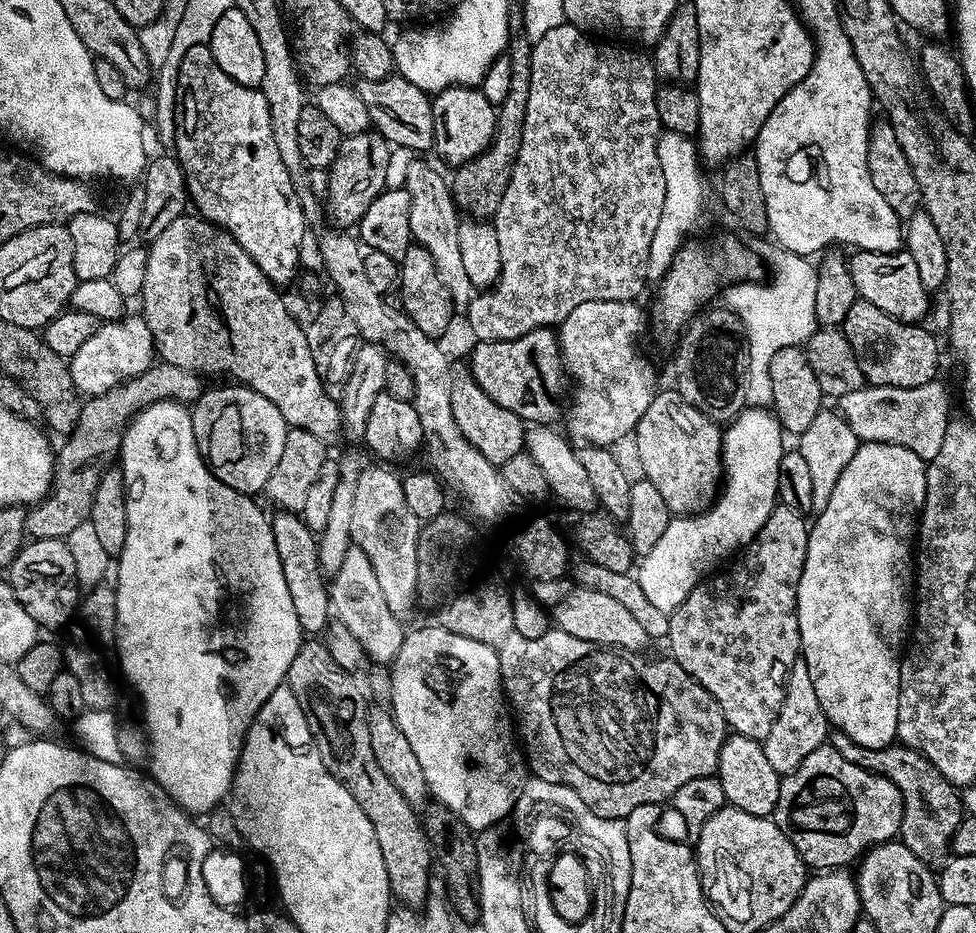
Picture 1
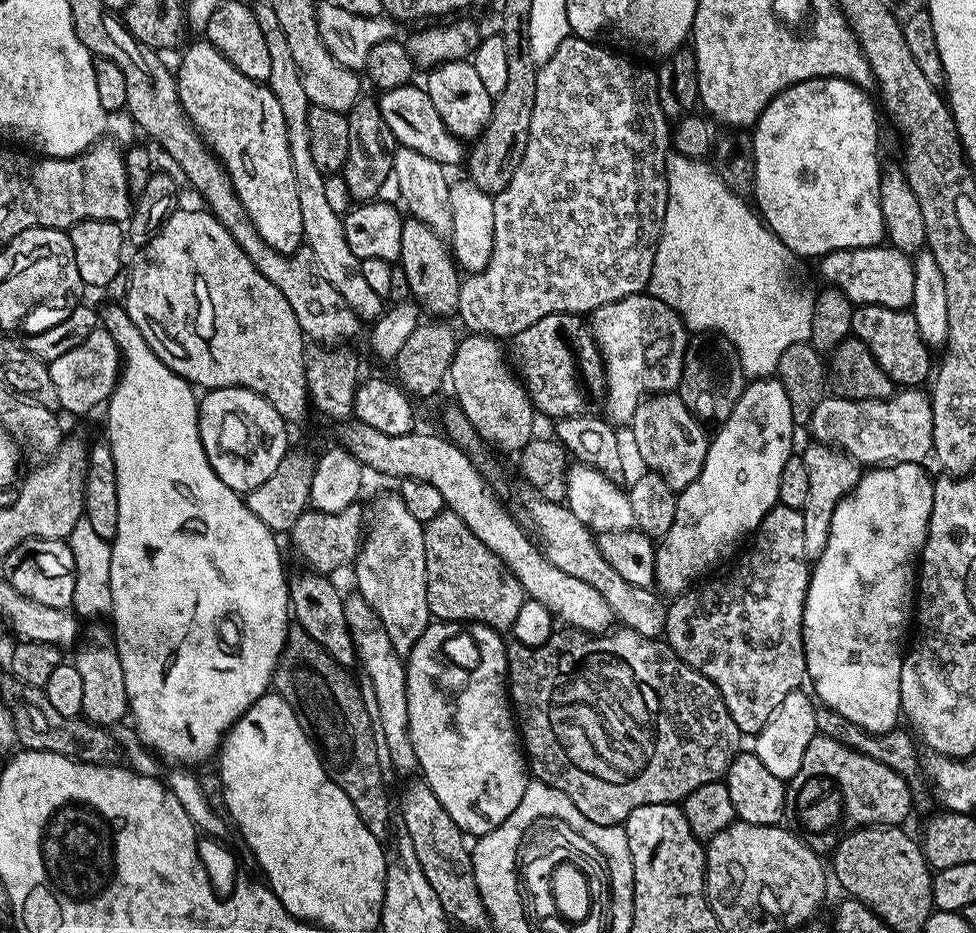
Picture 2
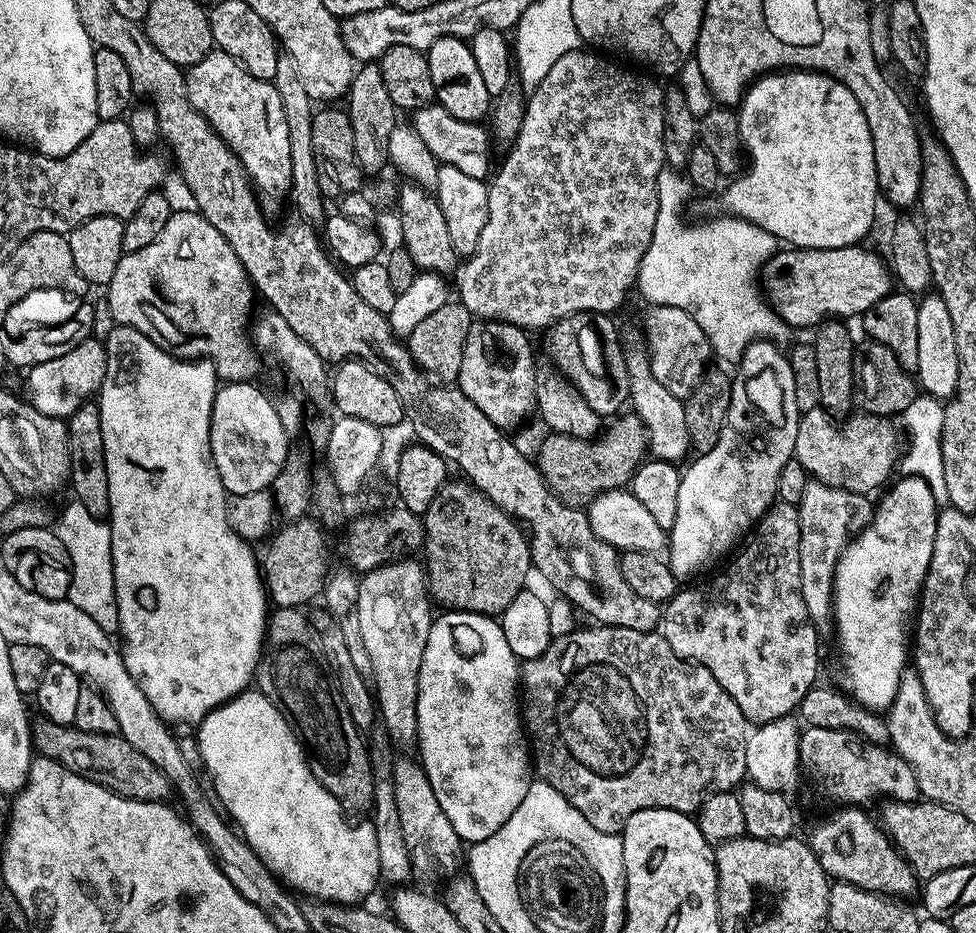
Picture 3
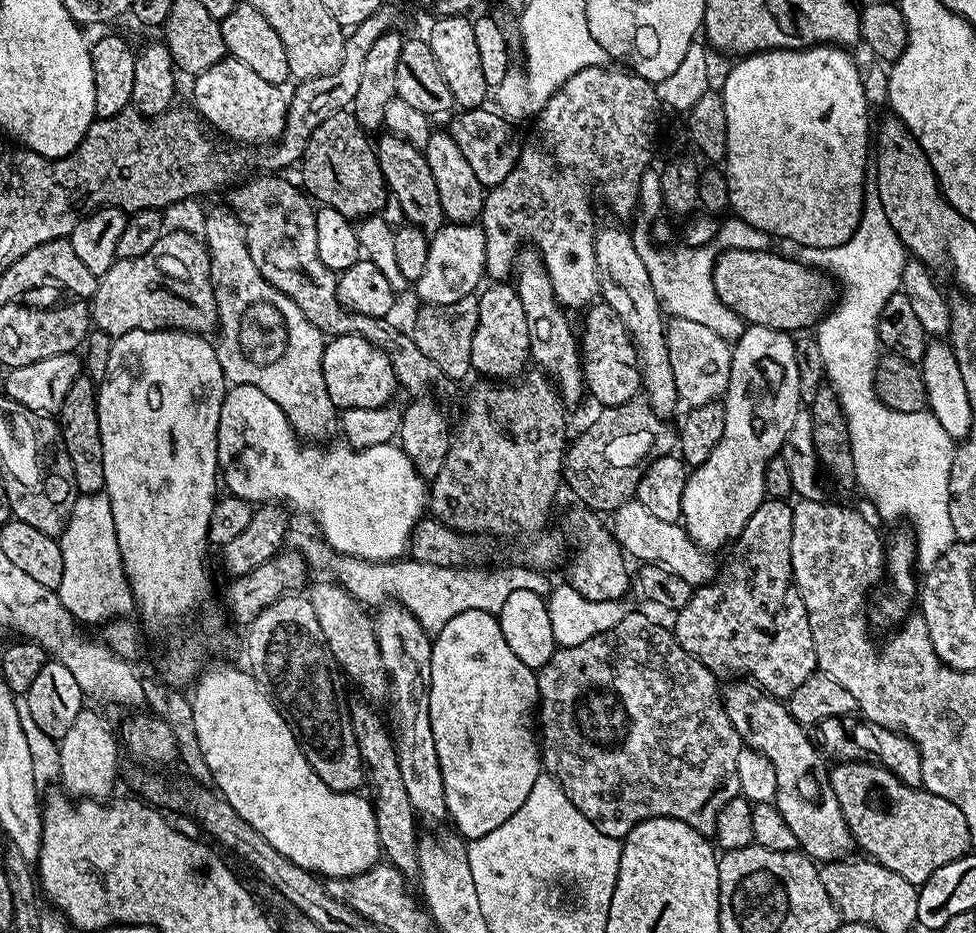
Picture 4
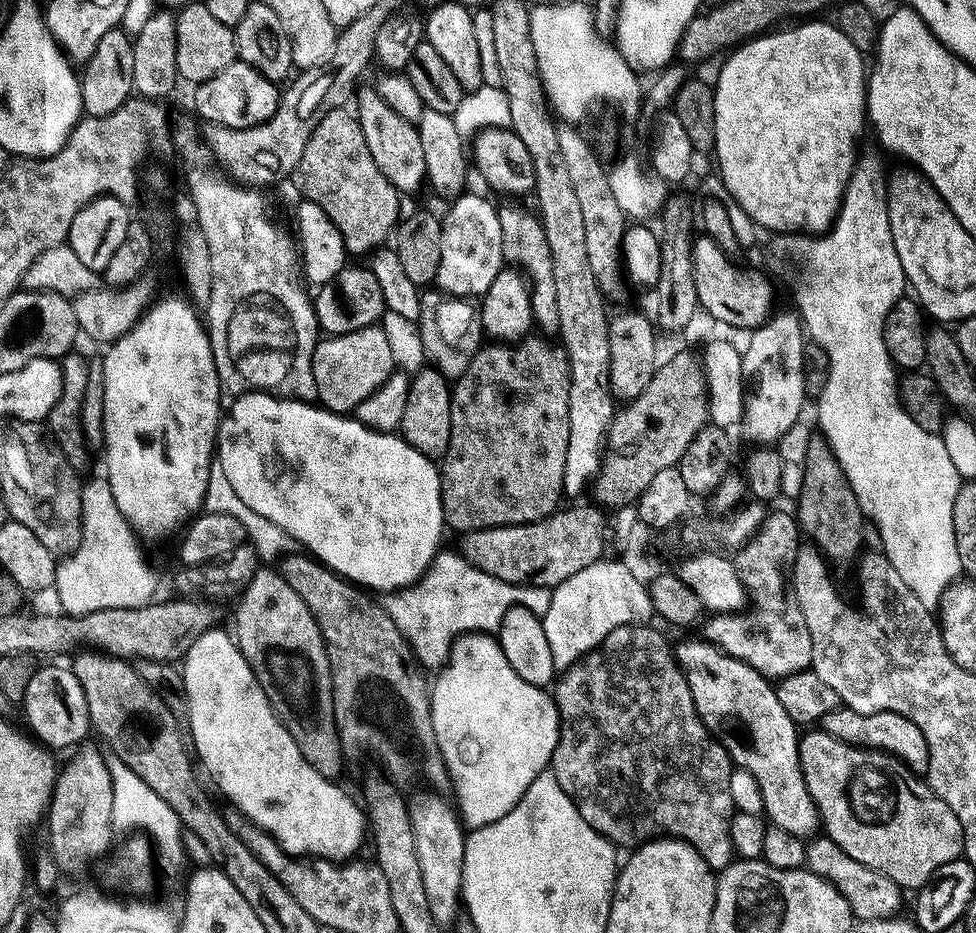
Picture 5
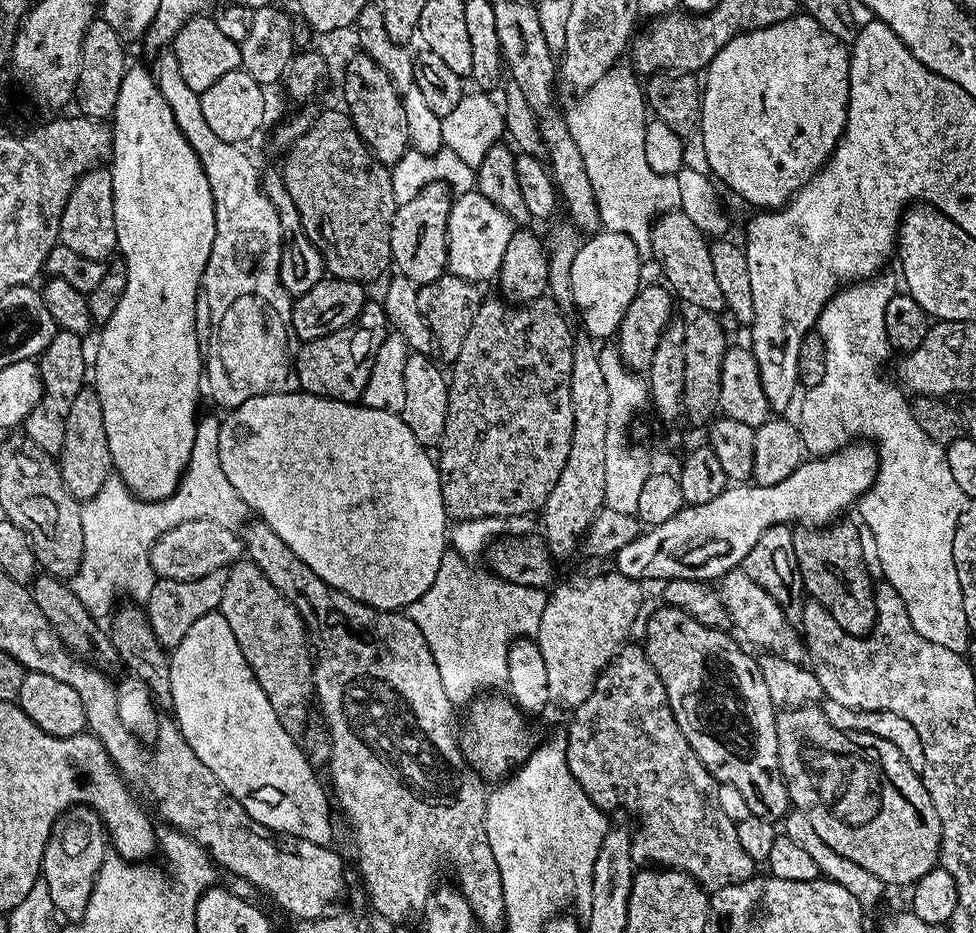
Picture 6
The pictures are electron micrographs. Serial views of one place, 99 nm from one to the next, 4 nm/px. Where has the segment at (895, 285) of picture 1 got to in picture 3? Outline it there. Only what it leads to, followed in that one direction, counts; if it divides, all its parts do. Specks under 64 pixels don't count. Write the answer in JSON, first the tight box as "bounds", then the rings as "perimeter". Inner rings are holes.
{"bounds":[762,246,894,329],"perimeter":[[[862,246],[850,248],[793,248],[785,247],[776,251],[764,264],[762,273],[762,291],[768,305],[780,315],[789,329],[815,329],[826,320],[833,318],[859,317],[874,302],[886,298],[893,291],[894,277],[885,261],[872,252],[866,252]]]}

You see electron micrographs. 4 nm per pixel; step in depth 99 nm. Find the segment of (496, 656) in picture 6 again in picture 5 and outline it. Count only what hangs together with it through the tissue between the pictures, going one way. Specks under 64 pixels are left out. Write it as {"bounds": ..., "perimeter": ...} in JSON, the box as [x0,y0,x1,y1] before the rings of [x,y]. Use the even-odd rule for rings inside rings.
{"bounds":[382,550,551,670],"perimeter":[[[441,550],[430,562],[428,569],[409,588],[383,593],[382,600],[388,604],[386,614],[408,641],[415,659],[417,656],[426,667],[433,670],[443,668],[448,663],[452,643],[466,632],[499,633],[506,610],[515,604],[541,618],[546,614],[544,604],[551,602],[551,588],[533,586],[536,592],[520,592],[522,584],[496,584],[496,578],[488,580],[491,575],[480,576],[481,572],[466,562],[459,551]]]}

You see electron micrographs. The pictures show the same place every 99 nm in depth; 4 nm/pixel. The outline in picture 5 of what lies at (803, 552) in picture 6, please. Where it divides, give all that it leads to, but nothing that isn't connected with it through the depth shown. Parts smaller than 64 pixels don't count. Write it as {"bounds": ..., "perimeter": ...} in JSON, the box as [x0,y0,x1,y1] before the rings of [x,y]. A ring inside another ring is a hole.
{"bounds":[794,434,864,564],"perimeter":[[[819,434],[809,435],[806,442],[804,477],[795,504],[794,515],[801,533],[813,540],[809,541],[815,545],[825,561],[837,560],[838,563],[844,564],[847,560],[857,559],[864,544],[864,511],[858,506],[854,492],[850,490],[850,484],[838,458],[834,458],[830,446]]]}

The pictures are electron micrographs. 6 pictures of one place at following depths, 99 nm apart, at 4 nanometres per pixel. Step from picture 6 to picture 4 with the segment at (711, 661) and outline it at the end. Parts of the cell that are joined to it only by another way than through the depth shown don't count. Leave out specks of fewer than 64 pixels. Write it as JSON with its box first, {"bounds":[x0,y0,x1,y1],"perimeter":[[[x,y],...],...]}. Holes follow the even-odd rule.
{"bounds":[726,686,854,862],"perimeter":[[[752,686],[749,692],[730,689],[728,694],[726,692],[726,704],[730,722],[741,741],[751,751],[763,753],[774,766],[774,803],[782,818],[786,818],[786,826],[790,826],[794,838],[798,838],[799,851],[813,862],[845,859],[851,853],[848,851],[854,848],[852,831],[850,826],[846,826],[846,818],[838,806],[829,765],[824,765],[825,757],[813,737],[811,740],[804,733],[807,732],[805,725],[789,714],[787,703],[768,695],[759,686]]]}

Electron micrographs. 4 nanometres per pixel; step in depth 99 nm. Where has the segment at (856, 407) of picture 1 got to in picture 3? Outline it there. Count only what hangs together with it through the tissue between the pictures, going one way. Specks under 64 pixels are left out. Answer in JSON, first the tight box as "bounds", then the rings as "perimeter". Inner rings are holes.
{"bounds":[794,406,898,494],"perimeter":[[[817,406],[814,410],[806,410],[802,413],[800,421],[798,422],[798,438],[794,438],[794,458],[799,464],[804,467],[805,471],[808,472],[809,477],[813,481],[819,482],[821,484],[828,484],[832,488],[841,488],[846,492],[862,492],[865,494],[872,494],[879,484],[887,485],[889,483],[888,475],[891,474],[892,468],[897,467],[898,464],[898,448],[896,452],[896,432],[892,429],[893,421],[891,419],[885,418],[883,416],[869,416],[867,414],[852,414],[843,421],[844,424],[840,428],[840,432],[835,428],[833,417],[829,413],[825,412],[823,408]]]}

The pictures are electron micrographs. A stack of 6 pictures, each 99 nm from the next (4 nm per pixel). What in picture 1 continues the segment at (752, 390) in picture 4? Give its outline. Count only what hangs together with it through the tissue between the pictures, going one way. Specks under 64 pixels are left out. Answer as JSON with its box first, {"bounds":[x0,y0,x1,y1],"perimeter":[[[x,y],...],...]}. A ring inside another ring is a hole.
{"bounds":[634,407,786,614],"perimeter":[[[745,407],[744,411],[723,429],[722,491],[716,499],[703,512],[677,515],[666,526],[666,531],[654,546],[654,550],[639,557],[638,567],[634,572],[636,581],[638,586],[642,586],[646,598],[650,598],[651,604],[658,606],[658,610],[671,614],[675,608],[682,606],[682,602],[686,602],[686,598],[699,586],[700,581],[713,575],[727,556],[735,557],[751,544],[758,530],[766,526],[766,518],[770,518],[770,514],[776,508],[778,470],[786,451],[786,433],[780,427],[780,419],[775,411],[765,408]]]}

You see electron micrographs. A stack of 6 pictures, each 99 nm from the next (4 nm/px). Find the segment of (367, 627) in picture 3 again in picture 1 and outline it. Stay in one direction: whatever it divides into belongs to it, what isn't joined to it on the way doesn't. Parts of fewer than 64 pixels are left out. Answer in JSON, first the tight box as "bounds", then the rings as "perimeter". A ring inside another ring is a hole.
{"bounds":[350,462,422,622],"perimeter":[[[380,462],[374,464],[373,468],[361,467],[358,490],[354,490],[354,523],[350,525],[352,542],[366,554],[366,558],[370,558],[382,595],[392,613],[404,622],[412,607],[418,604],[418,538],[422,522],[414,518],[414,513],[406,506],[403,479],[388,469],[391,467]]]}

